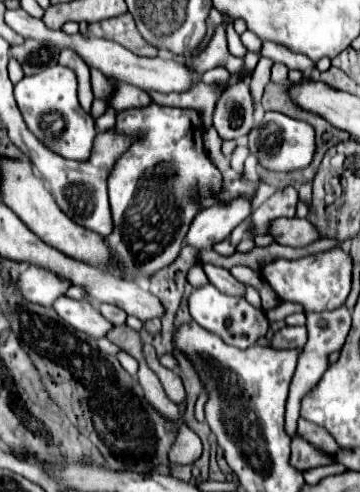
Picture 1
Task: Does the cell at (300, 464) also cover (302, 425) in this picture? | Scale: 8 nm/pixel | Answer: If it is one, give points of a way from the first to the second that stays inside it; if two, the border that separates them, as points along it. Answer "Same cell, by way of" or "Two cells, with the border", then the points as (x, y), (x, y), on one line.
Two cells, with the border (297, 435), (302, 439), (309, 441), (310, 444), (316, 446), (316, 448), (318, 448), (319, 450), (324, 451), (324, 453), (333, 456)

